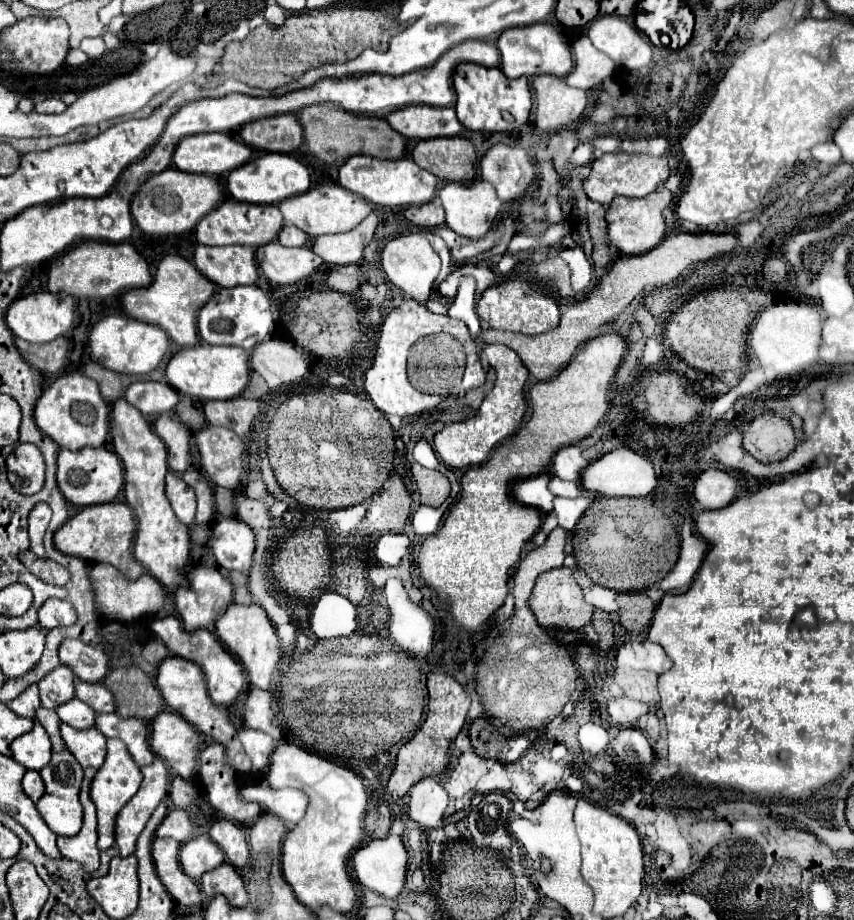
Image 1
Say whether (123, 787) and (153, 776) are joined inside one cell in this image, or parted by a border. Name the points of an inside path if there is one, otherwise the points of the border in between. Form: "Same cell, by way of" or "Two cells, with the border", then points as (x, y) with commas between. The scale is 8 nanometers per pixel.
Two cells, with the border (115, 845), (114, 830), (116, 816), (140, 789), (143, 780), (141, 767)

